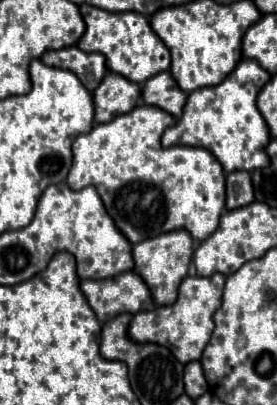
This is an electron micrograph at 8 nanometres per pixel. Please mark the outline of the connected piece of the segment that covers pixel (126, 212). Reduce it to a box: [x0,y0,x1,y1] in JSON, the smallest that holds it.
[67,105,225,245]

